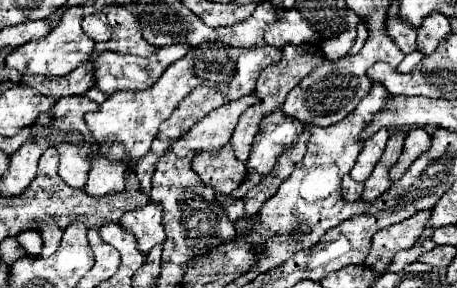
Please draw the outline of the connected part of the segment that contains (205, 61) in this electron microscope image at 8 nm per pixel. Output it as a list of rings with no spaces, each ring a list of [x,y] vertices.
[[[205,42],[197,48],[191,48],[189,54],[185,54],[181,60],[173,62],[163,76],[157,80],[155,86],[141,92],[117,92],[109,96],[103,104],[99,104],[97,112],[85,114],[85,124],[89,126],[95,142],[99,146],[111,146],[121,144],[129,158],[137,160],[143,158],[153,138],[157,136],[159,124],[169,118],[169,114],[183,102],[193,86],[199,86],[201,82],[215,82],[217,90],[225,94],[225,100],[243,98],[253,92],[255,80],[259,72],[269,66],[271,62],[281,60],[281,50],[275,50],[271,46],[259,46],[259,48],[231,48],[217,42]]]

